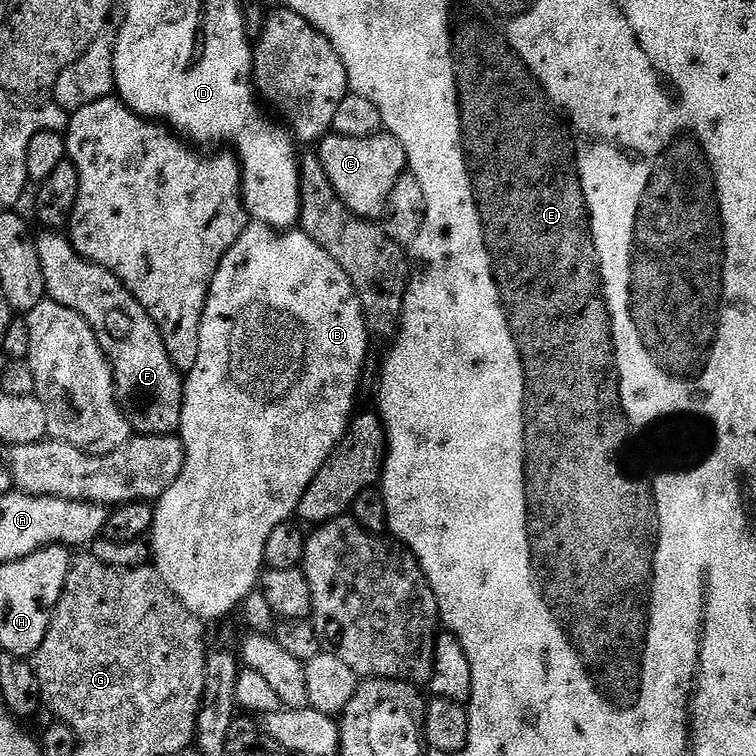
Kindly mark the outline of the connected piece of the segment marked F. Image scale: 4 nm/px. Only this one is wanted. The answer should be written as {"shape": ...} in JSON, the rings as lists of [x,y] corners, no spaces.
{"shape":[[[44,230],[37,235],[38,258],[42,258],[42,278],[46,282],[47,299],[55,304],[74,310],[94,330],[102,350],[112,363],[112,372],[116,375],[118,396],[126,405],[126,415],[132,427],[140,436],[171,436],[179,433],[184,405],[184,380],[177,372],[160,336],[156,323],[148,317],[148,312],[132,296],[131,290],[112,272],[102,266],[83,260],[67,235],[56,230]]]}

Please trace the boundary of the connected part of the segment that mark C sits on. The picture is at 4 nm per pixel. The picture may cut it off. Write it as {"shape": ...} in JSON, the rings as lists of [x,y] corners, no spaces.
{"shape":[[[329,134],[319,141],[318,155],[326,170],[326,178],[330,178],[330,186],[334,186],[338,198],[342,198],[353,214],[373,222],[379,221],[387,213],[394,186],[398,178],[405,175],[408,167],[404,147],[391,134],[370,138],[346,138]]]}

